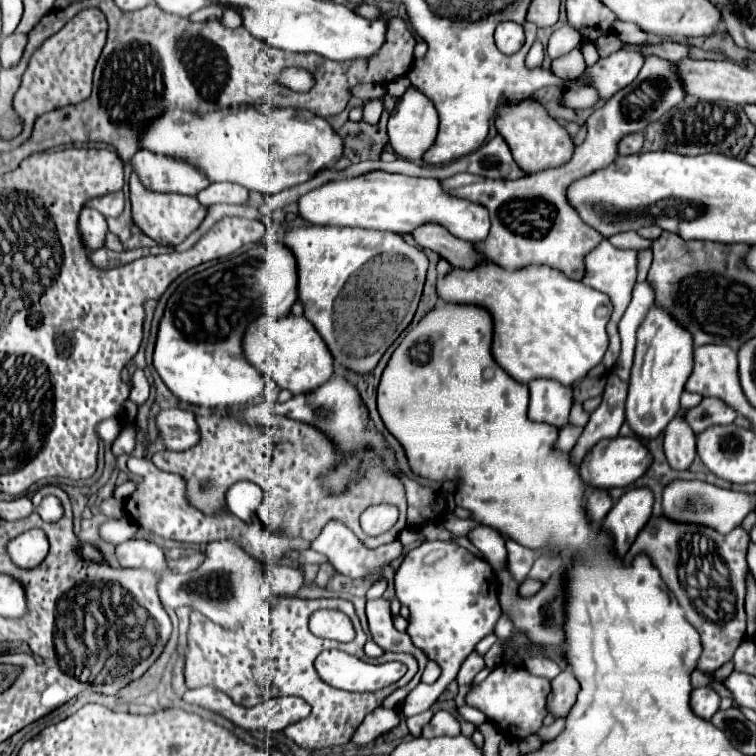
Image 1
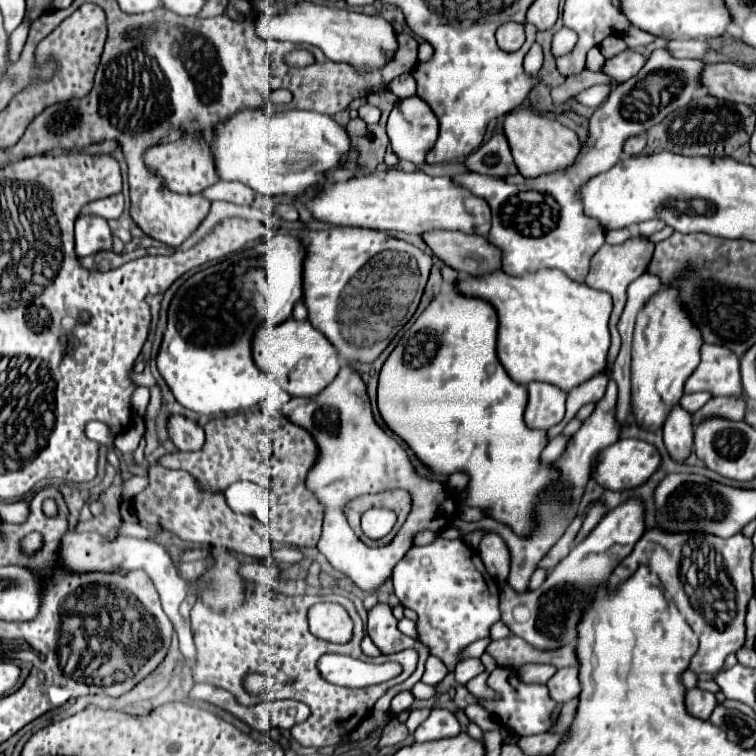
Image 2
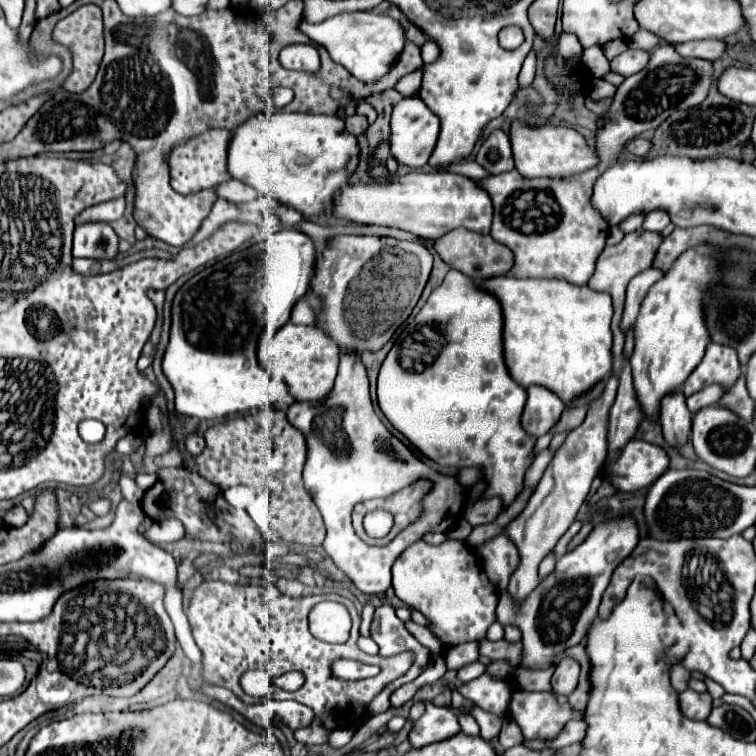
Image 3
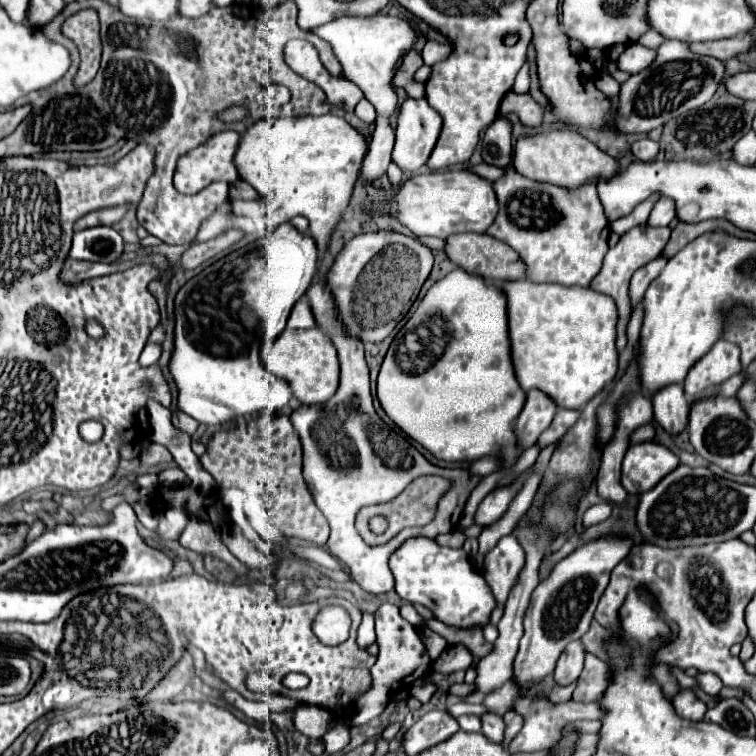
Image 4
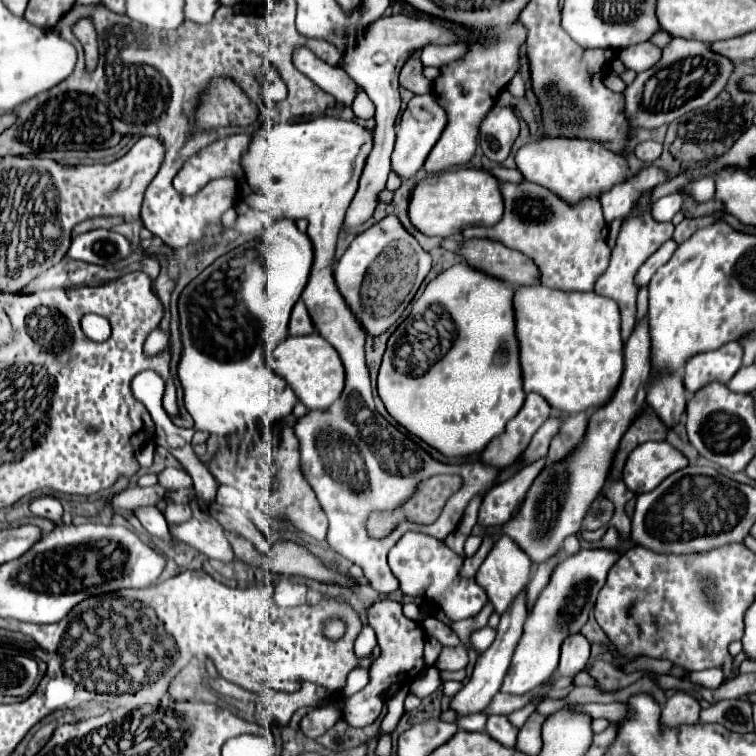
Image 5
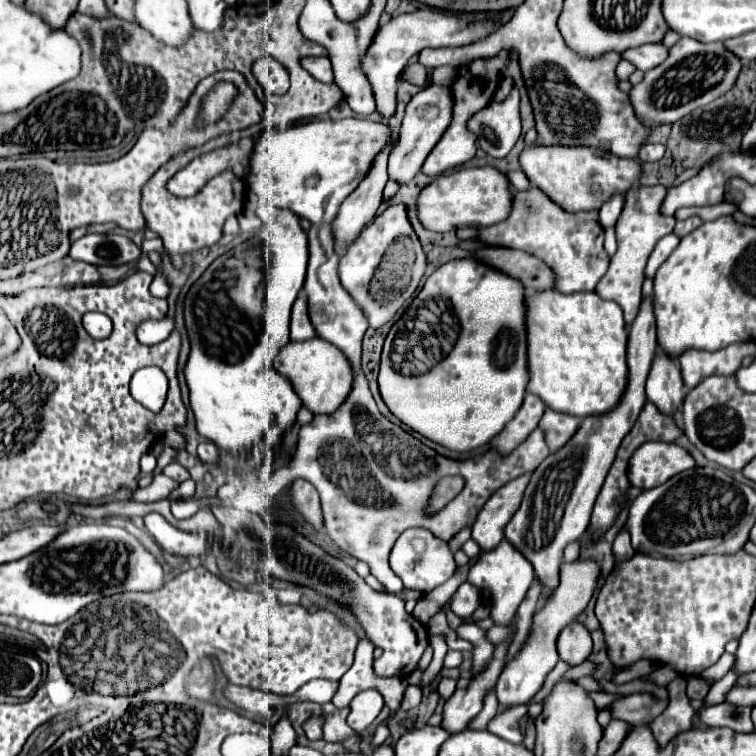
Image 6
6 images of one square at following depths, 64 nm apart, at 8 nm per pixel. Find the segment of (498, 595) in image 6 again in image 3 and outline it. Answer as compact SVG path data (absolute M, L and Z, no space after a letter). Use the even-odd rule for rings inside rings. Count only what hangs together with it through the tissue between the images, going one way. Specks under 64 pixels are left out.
M500 534L484 542L478 552L486 576L492 580L492 584L496 584L498 592L504 592L512 572L516 570L516 548L512 548L512 542L504 534Z

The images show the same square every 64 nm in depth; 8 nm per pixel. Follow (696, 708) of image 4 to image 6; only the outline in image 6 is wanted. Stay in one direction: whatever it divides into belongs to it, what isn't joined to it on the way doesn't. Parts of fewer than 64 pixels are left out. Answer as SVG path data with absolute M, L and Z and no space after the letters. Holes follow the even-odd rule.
M676 678L674 682L670 682L668 694L670 694L670 702L668 702L666 710L658 718L654 718L650 724L660 746L666 744L668 738L676 736L678 732L690 730L692 718L696 714L696 710L690 706L690 700L686 696L686 680L684 678Z

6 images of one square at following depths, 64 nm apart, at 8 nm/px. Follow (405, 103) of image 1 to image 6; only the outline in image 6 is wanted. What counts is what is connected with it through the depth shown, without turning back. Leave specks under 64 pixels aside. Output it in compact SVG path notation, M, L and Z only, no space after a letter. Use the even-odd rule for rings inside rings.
M428 86L426 90L420 90L406 106L406 114L398 132L398 138L394 142L390 162L388 162L388 174L392 180L406 184L410 178L414 178L430 150L436 146L436 142L442 138L444 130L452 122L452 96L450 88L440 88L440 86Z

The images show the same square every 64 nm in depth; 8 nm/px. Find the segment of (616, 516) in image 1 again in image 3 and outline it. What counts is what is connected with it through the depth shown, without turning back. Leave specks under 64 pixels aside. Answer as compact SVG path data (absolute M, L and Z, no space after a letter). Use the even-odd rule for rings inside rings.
M622 514L618 518L610 518L598 524L580 546L558 558L554 572L546 576L526 600L516 602L508 592L500 594L496 616L500 624L520 628L524 644L522 666L548 668L552 666L556 654L580 644L588 632L588 624L592 624L598 614L600 598L614 568L636 548L640 540L638 534L638 524L632 516Z

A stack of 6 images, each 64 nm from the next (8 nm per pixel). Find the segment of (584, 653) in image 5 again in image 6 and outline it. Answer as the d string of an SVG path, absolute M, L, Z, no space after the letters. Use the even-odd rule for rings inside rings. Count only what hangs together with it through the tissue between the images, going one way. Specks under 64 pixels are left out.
M572 624L572 628L564 628L558 640L558 654L568 666L582 664L592 652L590 632L582 624Z

